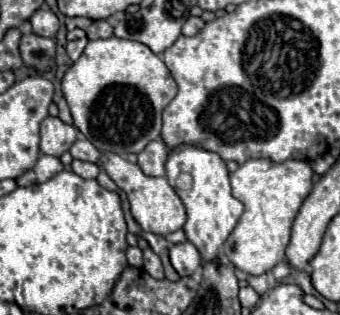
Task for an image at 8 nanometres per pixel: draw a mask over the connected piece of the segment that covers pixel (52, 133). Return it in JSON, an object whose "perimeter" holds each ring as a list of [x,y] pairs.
{"perimeter":[[[46,117],[40,125],[40,149],[46,155],[62,155],[78,139],[78,129],[64,123],[60,117]]]}

